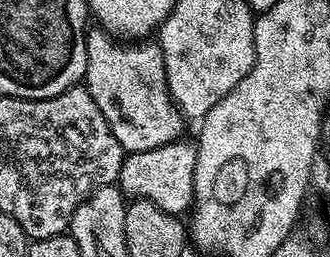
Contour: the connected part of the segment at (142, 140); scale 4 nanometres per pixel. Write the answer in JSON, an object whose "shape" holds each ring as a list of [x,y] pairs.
{"shape":[[[102,29],[88,30],[85,86],[124,152],[157,149],[184,138],[185,120],[167,92],[165,61],[158,42],[123,42]]]}

